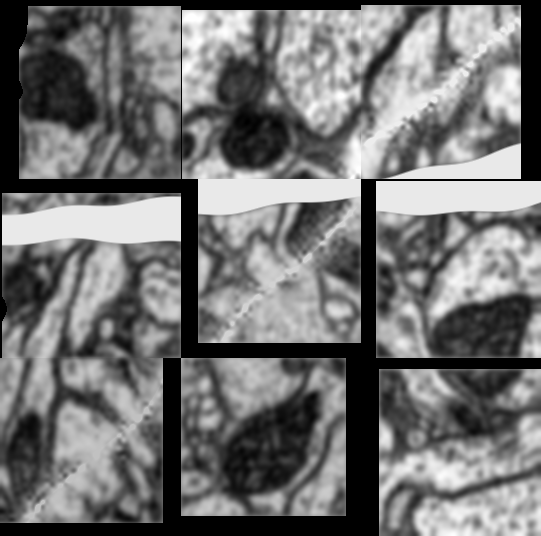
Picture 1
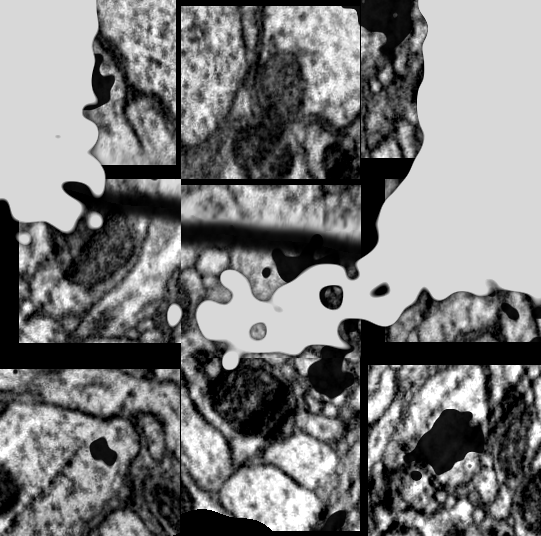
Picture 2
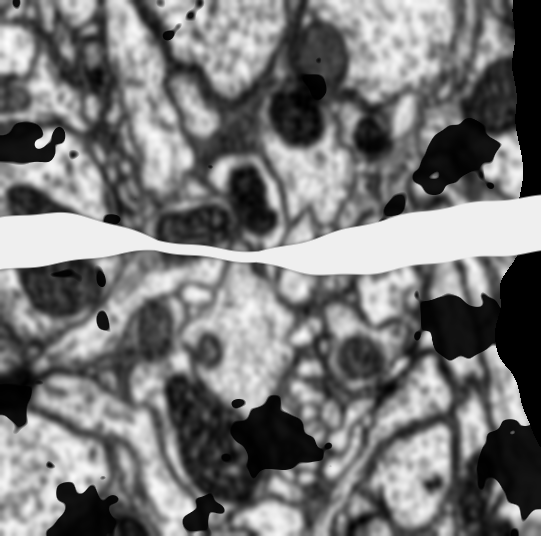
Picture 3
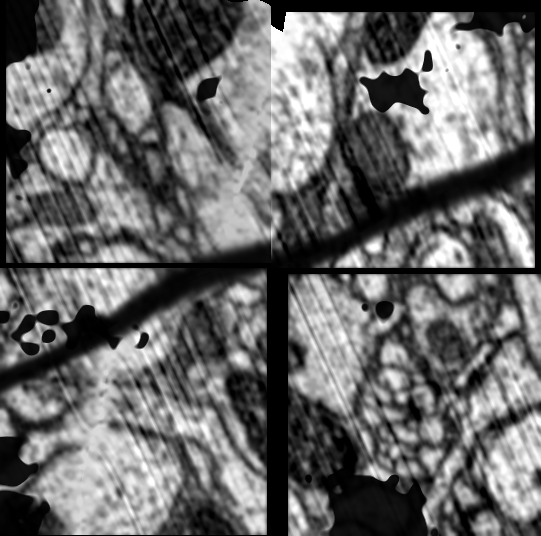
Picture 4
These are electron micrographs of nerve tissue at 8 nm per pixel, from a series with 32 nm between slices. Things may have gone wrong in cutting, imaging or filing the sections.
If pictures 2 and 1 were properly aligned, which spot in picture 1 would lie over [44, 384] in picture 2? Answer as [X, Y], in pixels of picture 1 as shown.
[506, 457]

